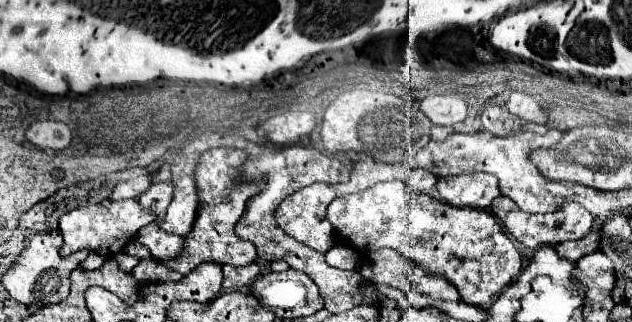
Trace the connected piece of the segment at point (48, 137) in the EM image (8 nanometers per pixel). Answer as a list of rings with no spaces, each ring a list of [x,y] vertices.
[[[38,120],[28,126],[24,136],[34,146],[44,150],[64,150],[72,140],[70,128],[64,122],[56,122],[56,120]]]

